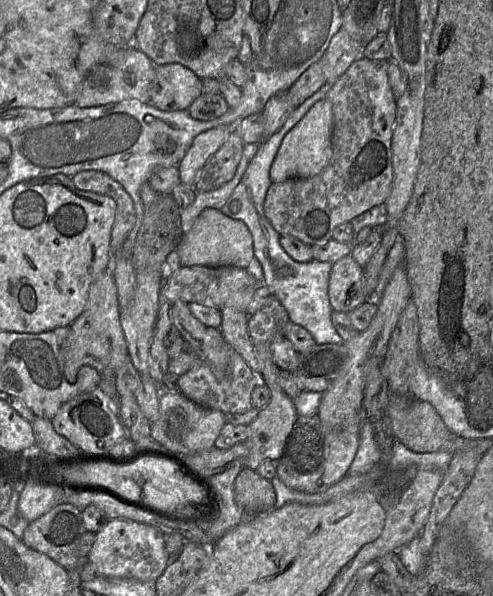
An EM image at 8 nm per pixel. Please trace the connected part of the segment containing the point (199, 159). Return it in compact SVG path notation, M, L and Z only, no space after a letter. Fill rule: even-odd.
M218 126L198 134L187 151L184 158L179 162L180 182L194 185L199 173L207 160L227 140L233 127Z

